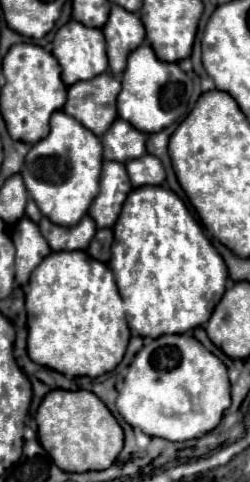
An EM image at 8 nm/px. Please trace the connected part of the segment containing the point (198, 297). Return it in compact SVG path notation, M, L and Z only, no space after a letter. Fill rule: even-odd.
M165 187L133 189L113 227L109 269L125 305L129 329L141 337L187 333L209 321L227 283L227 267L185 203Z

